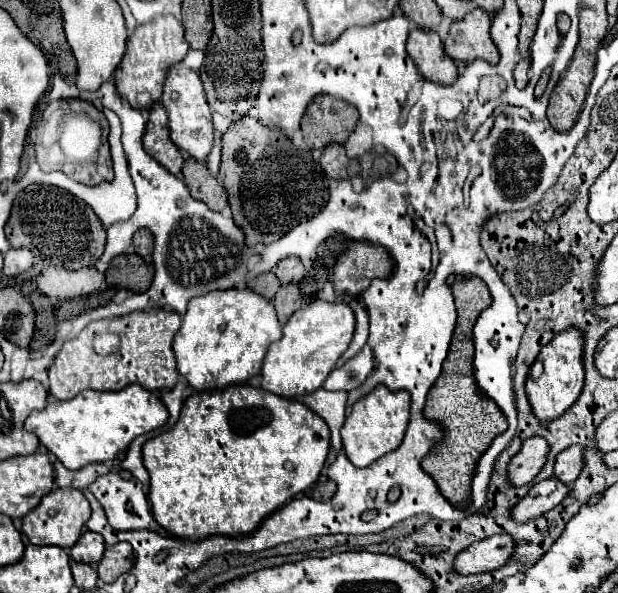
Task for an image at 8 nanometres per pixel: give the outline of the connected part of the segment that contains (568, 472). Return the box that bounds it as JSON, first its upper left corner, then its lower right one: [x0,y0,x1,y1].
[554,447,582,483]

